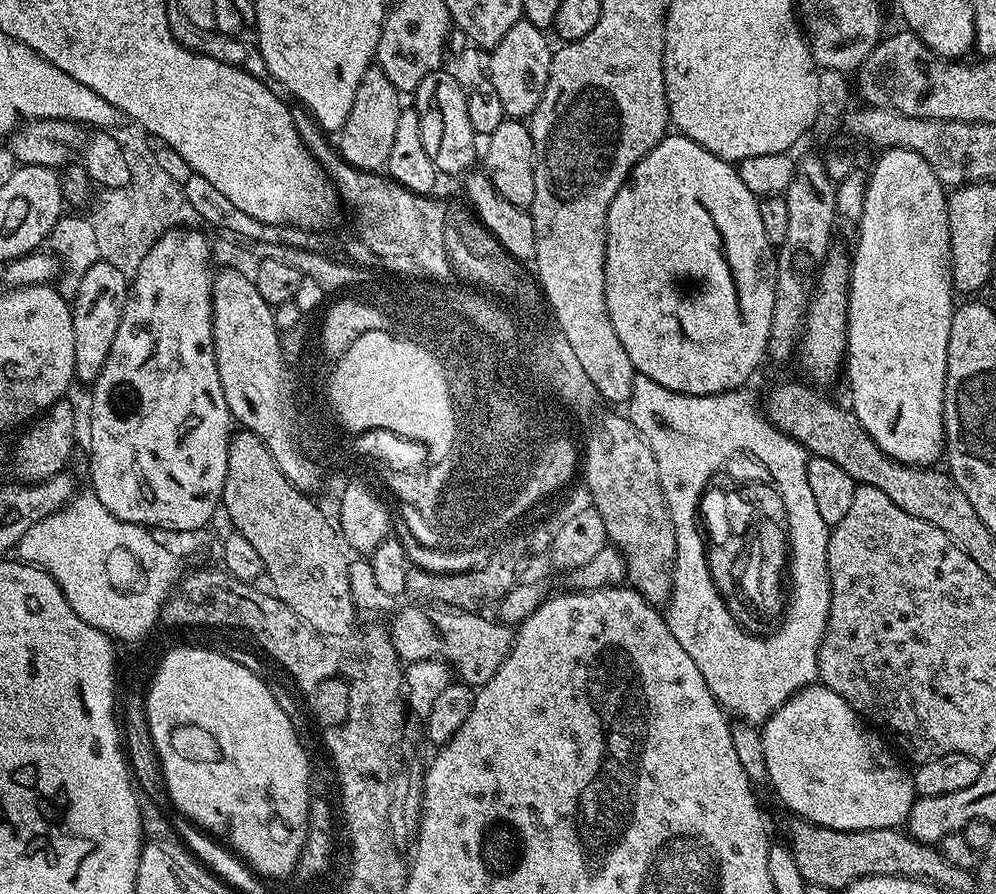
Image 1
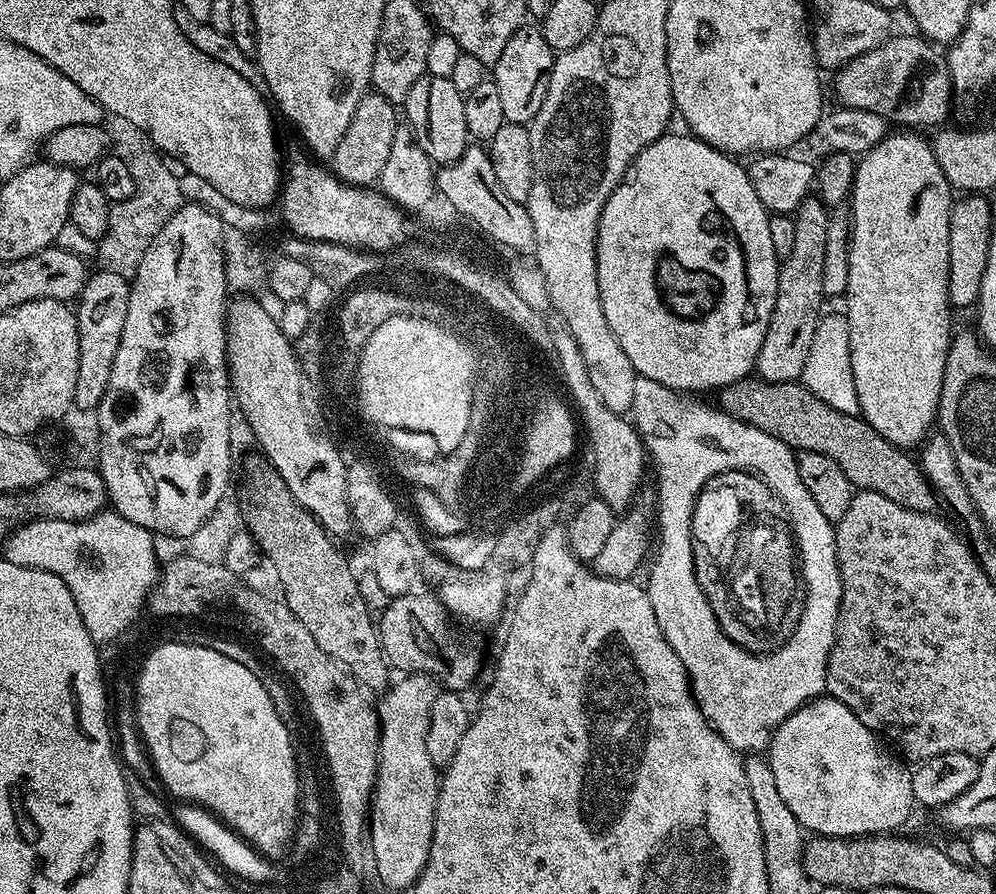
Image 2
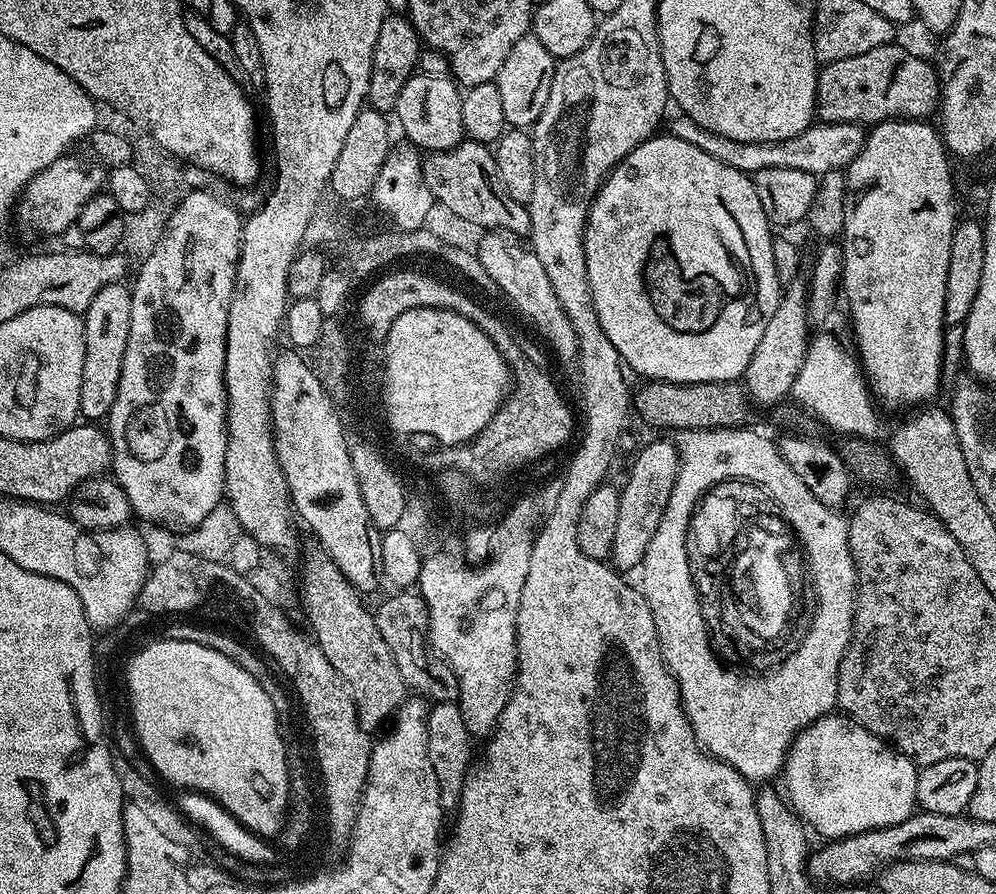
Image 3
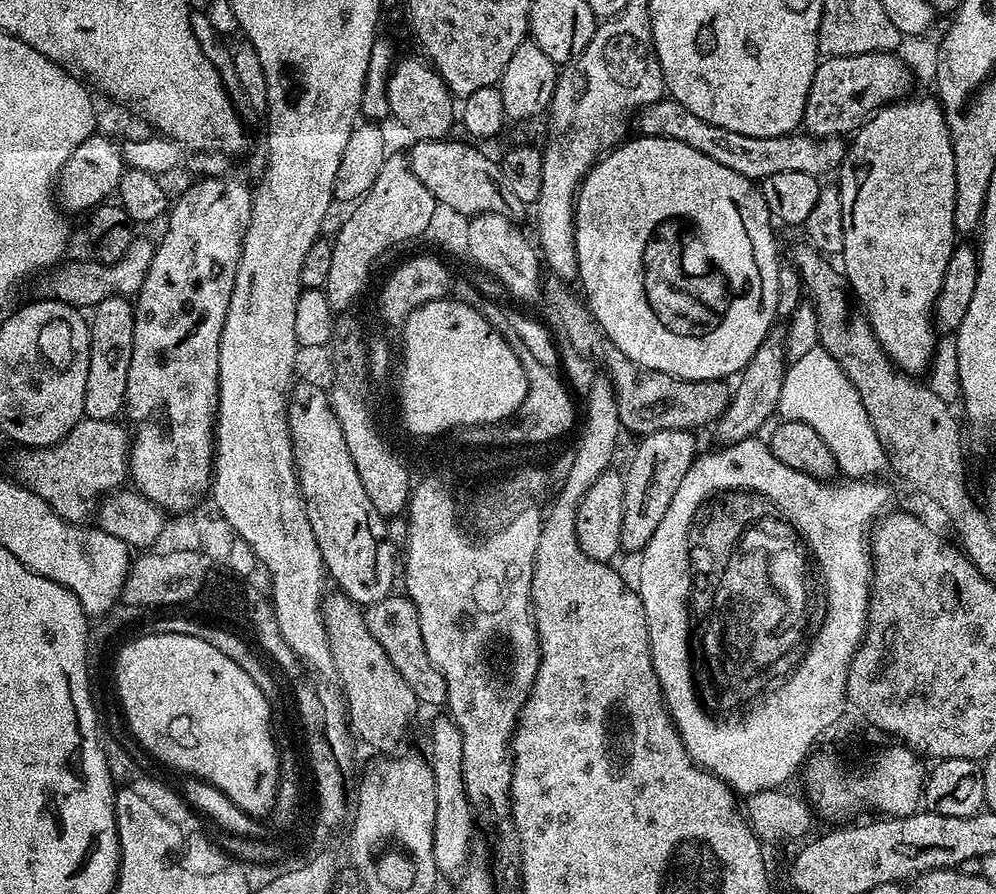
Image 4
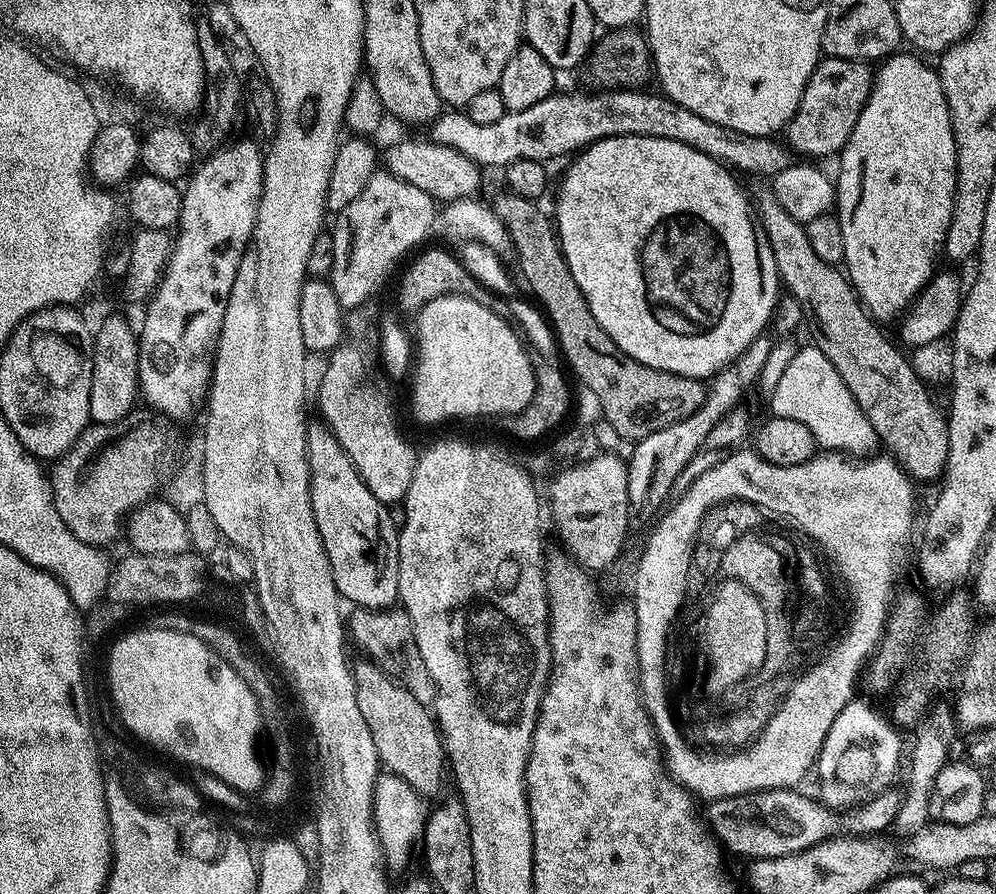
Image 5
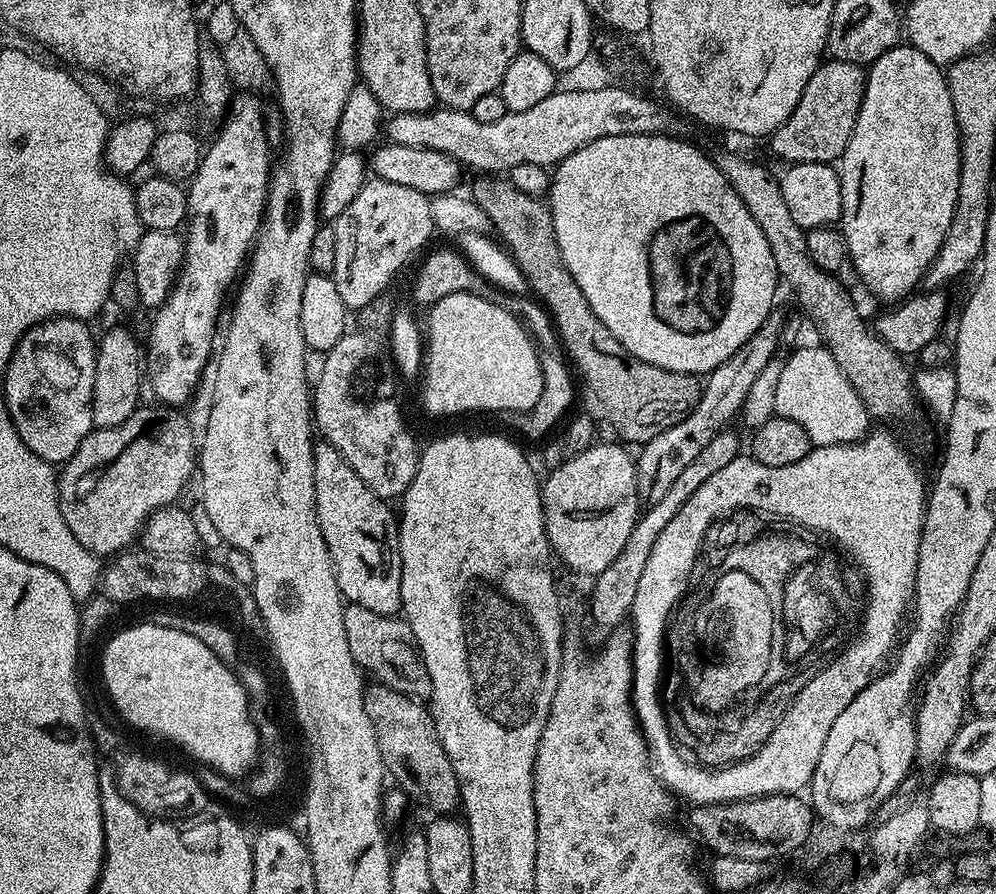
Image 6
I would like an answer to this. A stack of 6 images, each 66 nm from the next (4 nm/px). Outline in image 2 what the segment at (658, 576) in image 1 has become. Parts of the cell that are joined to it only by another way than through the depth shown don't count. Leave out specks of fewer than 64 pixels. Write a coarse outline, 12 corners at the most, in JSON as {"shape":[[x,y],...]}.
{"shape":[[567,328],[553,331],[583,407],[595,495],[633,503],[649,467],[631,419],[610,410]]}

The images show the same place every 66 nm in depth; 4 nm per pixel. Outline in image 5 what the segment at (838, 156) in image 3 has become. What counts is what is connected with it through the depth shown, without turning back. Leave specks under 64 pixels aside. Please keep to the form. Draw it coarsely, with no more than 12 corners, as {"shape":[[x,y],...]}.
{"shape":[[644,90],[553,94],[430,136],[481,166],[551,162],[606,136],[682,142],[737,173],[777,176],[793,149],[706,122]]}

